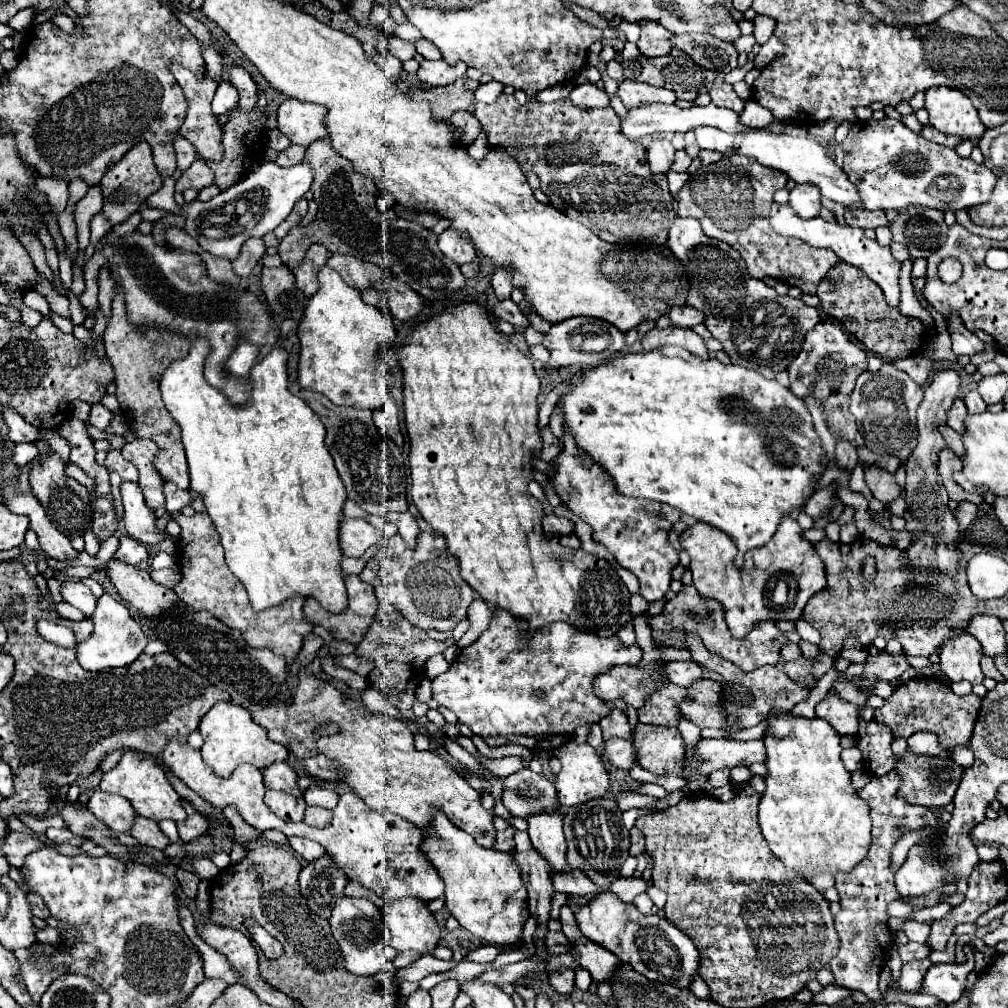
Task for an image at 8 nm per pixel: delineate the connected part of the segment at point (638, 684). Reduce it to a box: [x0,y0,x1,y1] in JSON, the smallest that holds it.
[594,661,668,709]

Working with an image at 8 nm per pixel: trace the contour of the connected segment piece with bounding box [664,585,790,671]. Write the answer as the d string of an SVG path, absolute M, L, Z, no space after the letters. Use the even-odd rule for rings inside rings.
M684 585L682 591L676 593L674 599L666 601L664 609L668 609L672 613L672 627L674 629L682 629L682 627L686 627L686 629L700 629L700 639L702 639L704 647L708 651L714 651L714 653L722 655L724 659L728 659L730 663L734 663L742 671L754 671L754 669L758 669L762 665L778 665L780 663L780 649L790 643L788 637L772 621L760 623L750 635L744 637L744 641L736 641L730 635L728 625L724 621L722 605L718 601L712 601L712 599L702 599L700 593L692 585ZM684 611L696 611L698 617L690 619L690 617L686 617Z

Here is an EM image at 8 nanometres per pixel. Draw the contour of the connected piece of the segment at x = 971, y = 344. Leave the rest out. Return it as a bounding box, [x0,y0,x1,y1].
[948,315,986,355]

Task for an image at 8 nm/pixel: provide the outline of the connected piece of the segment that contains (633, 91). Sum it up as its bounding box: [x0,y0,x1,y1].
[618,79,676,109]

